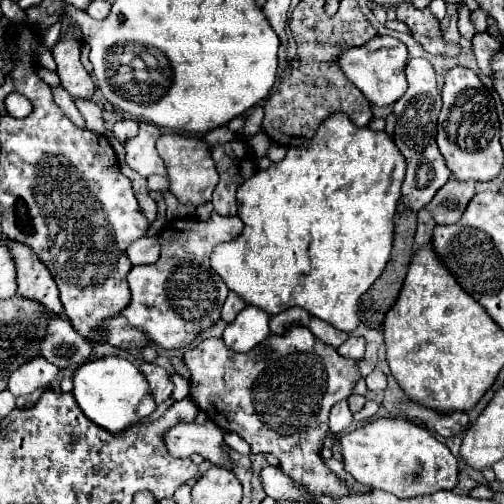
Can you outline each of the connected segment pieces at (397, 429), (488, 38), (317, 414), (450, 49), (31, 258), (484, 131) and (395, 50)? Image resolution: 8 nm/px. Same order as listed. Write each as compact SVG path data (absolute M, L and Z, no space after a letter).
M403 418L373 420L345 434L339 442L345 470L371 490L385 490L399 498L413 498L439 490L453 490L459 482L459 466L449 448L431 432Z
M477 32L471 40L471 48L473 48L473 54L477 58L477 64L479 68L483 70L483 74L491 76L491 68L489 68L489 58L491 54L495 54L499 48L501 48L501 42L495 40L489 32Z
M305 326L291 328L289 332L285 332L285 336L271 334L265 342L257 344L245 354L229 350L223 344L223 338L207 338L195 348L185 350L183 360L191 370L191 398L209 416L209 420L221 426L221 430L239 434L254 454L269 452L277 456L281 470L313 494L329 494L333 498L349 494L345 482L325 466L321 458L321 448L323 438L329 430L329 410L337 402L347 400L355 382L359 380L357 362L341 358L337 350L325 346Z
M403 2L397 6L397 20L407 24L407 28L411 30L411 36L429 54L435 54L435 56L457 56L459 54L459 46L443 38L439 20L431 14L429 8L419 10L411 2Z
M7 240L7 246L17 264L17 284L19 284L17 294L21 298L29 298L43 304L45 310L49 310L49 314L55 314L55 316L63 314L59 290L49 270L45 270L45 264L39 258L35 258L33 250L29 250L27 246L21 246L19 242Z
M455 66L445 74L441 90L443 108L437 124L437 146L447 168L457 180L493 180L503 166L503 150L499 144L499 120L491 92L479 76L463 66Z
M375 36L375 40L367 42L365 46L343 50L343 54L339 54L339 66L371 104L389 106L395 104L407 90L407 78L405 78L407 56L409 56L407 46L397 38Z

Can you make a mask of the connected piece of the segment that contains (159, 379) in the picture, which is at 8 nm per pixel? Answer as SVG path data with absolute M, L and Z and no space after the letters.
M143 362L143 364L139 366L139 370L141 370L141 374L147 378L155 402L157 402L157 404L165 402L165 400L171 396L171 392L173 392L173 382L171 382L169 372L167 372L165 368L161 368L161 366L157 366L157 364L149 364L149 362Z

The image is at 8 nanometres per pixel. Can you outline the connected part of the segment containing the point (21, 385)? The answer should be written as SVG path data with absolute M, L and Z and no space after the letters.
M31 358L29 362L21 364L9 378L9 392L15 396L25 396L43 388L53 382L57 376L57 366L47 362L45 358Z

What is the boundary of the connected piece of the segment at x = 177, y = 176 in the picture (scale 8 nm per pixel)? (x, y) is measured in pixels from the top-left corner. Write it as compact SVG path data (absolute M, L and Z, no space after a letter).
M161 134L157 140L157 150L167 166L169 192L179 202L193 204L193 206L211 202L211 194L219 182L219 174L217 174L213 158L211 158L211 146L203 138L185 136L185 134Z

